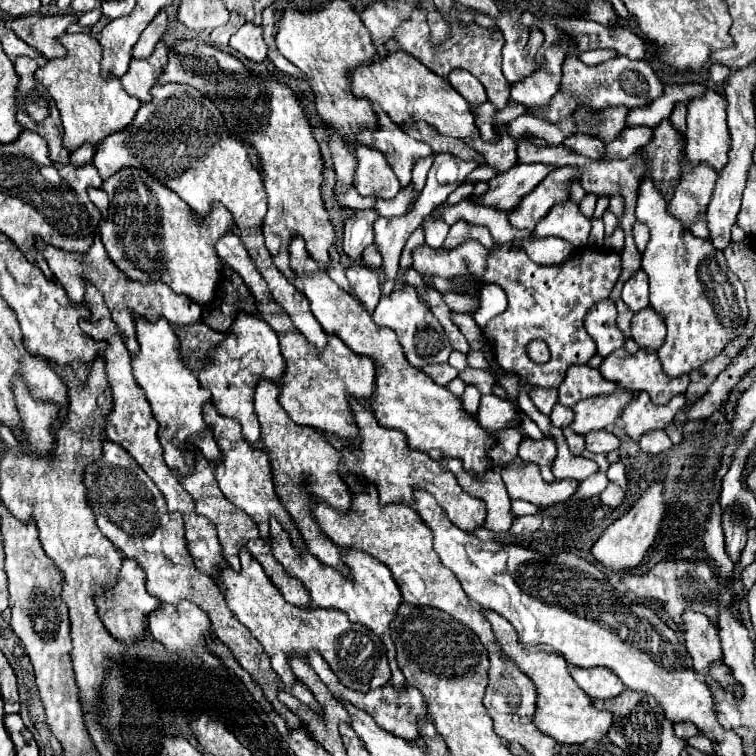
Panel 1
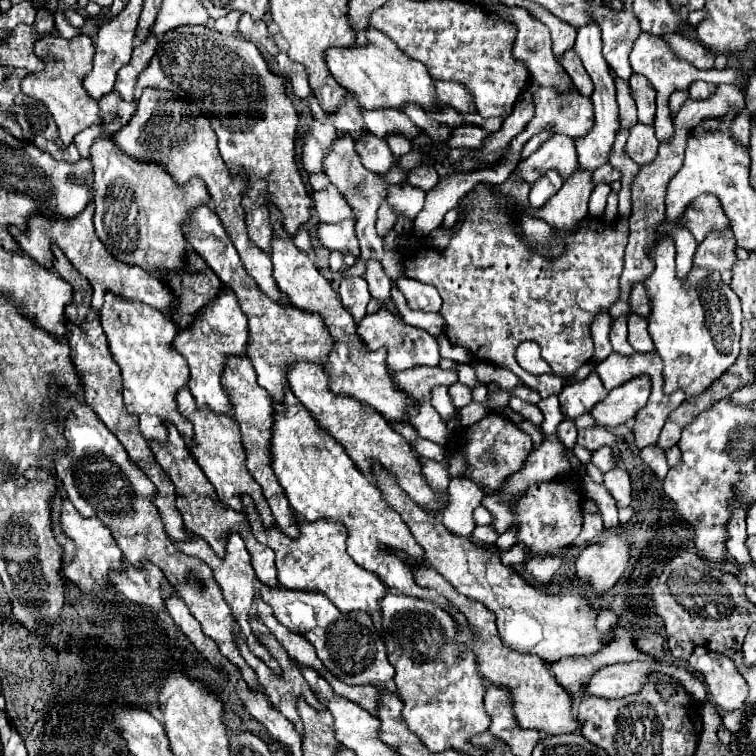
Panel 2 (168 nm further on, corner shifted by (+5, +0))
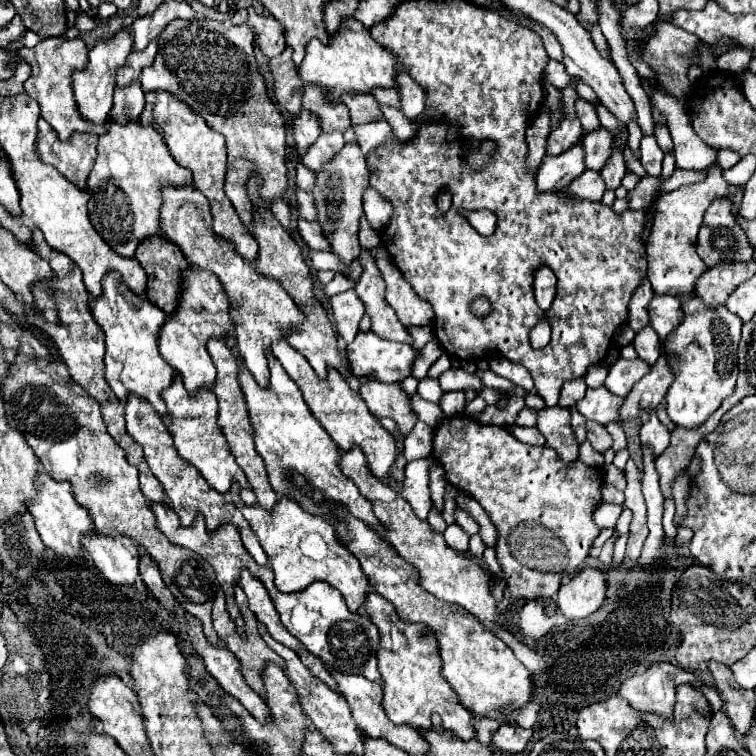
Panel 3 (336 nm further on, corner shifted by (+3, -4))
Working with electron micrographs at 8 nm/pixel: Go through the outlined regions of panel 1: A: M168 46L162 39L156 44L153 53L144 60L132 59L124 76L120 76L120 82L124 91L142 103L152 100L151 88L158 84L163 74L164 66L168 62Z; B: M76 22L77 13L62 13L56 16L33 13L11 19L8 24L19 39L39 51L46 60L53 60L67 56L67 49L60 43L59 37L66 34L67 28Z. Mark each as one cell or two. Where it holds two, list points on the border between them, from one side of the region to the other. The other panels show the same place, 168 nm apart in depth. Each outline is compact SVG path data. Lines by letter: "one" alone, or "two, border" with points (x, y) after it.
A: one
B: one

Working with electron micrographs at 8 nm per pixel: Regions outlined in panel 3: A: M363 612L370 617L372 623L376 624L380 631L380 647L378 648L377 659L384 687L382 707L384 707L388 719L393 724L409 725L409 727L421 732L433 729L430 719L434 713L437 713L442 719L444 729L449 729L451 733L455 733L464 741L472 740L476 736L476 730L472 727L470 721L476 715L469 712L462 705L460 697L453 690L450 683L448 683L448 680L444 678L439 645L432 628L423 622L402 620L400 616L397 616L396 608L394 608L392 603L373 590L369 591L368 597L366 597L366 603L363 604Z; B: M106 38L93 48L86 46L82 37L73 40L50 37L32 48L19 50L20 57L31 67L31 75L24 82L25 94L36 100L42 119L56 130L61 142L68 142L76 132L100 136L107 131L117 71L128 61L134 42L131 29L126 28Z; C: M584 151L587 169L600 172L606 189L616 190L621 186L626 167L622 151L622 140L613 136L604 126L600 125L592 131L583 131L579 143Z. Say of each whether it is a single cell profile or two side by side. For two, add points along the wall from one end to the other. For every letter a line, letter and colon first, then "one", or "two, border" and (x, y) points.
A: one
B: two, border (90, 46), (87, 64), (71, 75), (71, 87), (79, 113), (92, 123), (105, 124)
C: two, border (613, 136), (612, 142), (609, 145), (607, 159), (599, 170)

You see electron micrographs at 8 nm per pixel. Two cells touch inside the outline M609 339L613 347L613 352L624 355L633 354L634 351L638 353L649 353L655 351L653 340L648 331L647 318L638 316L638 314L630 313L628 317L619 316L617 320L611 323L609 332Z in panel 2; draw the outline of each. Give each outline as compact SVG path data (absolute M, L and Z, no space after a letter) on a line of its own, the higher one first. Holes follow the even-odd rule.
M630 313L627 317L628 342L638 353L655 351L653 340L648 331L647 318Z
M619 316L617 320L611 323L609 339L613 347L613 352L624 355L634 353L634 348L629 344L628 340L627 317Z

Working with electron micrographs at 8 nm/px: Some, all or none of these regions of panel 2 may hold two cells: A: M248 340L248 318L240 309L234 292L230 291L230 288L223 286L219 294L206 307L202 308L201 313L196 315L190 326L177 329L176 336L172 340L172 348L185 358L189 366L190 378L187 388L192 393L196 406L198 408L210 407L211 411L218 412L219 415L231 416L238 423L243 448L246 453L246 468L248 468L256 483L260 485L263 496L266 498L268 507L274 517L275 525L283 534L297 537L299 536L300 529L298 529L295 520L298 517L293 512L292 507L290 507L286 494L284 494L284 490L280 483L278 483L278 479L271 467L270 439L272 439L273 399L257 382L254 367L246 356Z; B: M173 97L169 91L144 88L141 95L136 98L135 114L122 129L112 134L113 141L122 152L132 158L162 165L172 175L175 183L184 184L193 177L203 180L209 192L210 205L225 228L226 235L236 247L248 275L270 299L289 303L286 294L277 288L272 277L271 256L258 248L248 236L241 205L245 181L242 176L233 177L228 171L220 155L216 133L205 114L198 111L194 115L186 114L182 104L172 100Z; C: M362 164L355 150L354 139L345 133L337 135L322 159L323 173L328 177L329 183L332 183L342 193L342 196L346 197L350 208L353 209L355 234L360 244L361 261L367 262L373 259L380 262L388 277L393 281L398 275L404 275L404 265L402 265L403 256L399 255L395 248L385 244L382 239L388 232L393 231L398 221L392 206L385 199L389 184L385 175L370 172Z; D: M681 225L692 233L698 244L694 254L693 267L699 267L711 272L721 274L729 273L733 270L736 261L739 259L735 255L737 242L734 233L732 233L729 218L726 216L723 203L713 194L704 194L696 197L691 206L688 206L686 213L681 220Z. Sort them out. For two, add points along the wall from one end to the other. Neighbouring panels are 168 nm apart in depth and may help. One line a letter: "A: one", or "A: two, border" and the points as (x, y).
A: two, border (245, 356), (230, 355), (225, 360), (221, 373), (220, 381), (229, 398), (231, 415)
B: one
C: two, border (384, 198), (376, 211), (374, 224), (376, 232), (381, 238)
D: two, border (731, 229), (711, 231), (699, 245)

